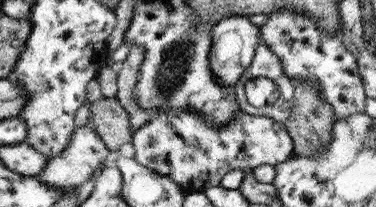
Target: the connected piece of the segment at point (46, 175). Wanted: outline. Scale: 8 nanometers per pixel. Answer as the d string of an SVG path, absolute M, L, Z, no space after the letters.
M87 120L85 126L73 130L71 140L65 150L63 150L63 153L47 159L45 168L35 178L37 178L38 182L45 183L46 186L53 189L67 190L69 187L76 188L81 183L90 180L94 172L99 170L104 162L108 162L110 157L112 157L112 153L105 148L102 140L97 136L95 128L93 128L93 122Z

